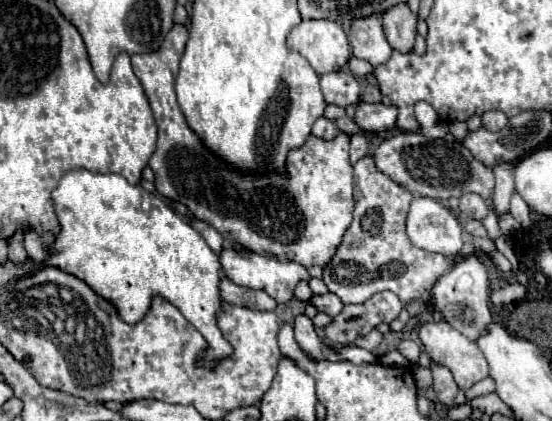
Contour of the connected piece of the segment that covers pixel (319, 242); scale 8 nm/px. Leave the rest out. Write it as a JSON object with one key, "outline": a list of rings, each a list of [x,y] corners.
{"outline":[[[175,25],[157,51],[131,55],[133,71],[145,89],[159,127],[157,149],[149,159],[157,191],[169,201],[187,205],[199,221],[215,227],[235,245],[277,259],[291,259],[303,267],[325,267],[353,221],[355,201],[349,135],[341,131],[331,141],[311,135],[303,147],[289,151],[283,173],[253,173],[231,167],[203,145],[177,105],[175,77],[187,37],[187,27]]]}

